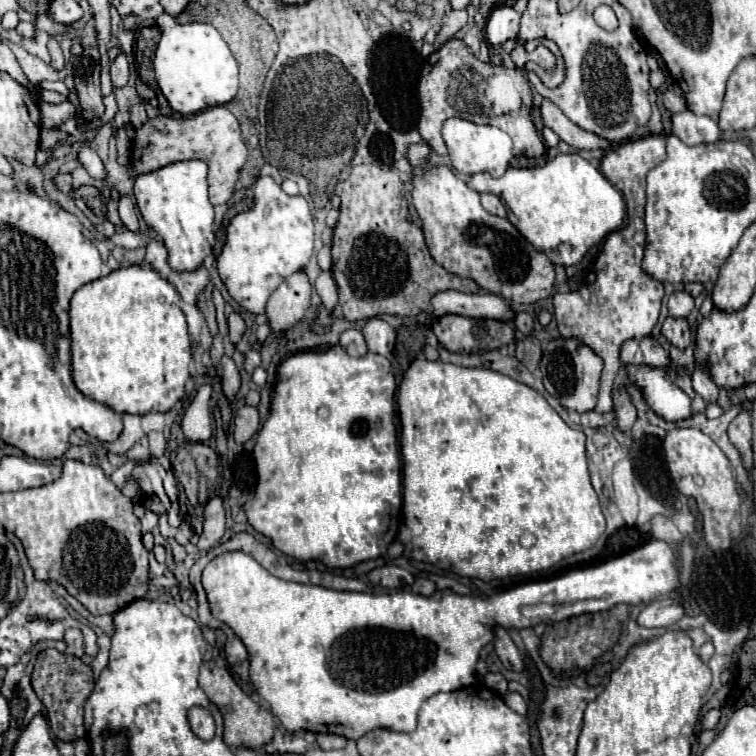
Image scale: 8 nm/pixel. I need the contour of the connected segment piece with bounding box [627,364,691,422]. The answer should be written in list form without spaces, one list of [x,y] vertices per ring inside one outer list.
[[[627,366],[633,384],[641,386],[649,406],[669,422],[685,420],[691,416],[689,396],[671,382],[663,370],[651,366]]]

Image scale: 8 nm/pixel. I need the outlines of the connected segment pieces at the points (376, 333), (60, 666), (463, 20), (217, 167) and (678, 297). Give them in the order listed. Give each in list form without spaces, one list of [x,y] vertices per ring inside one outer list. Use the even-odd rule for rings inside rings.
[[[371,318],[367,320],[363,328],[363,336],[367,340],[369,352],[381,354],[381,356],[391,356],[395,348],[395,328],[391,328],[385,320]]]
[[[49,648],[37,656],[31,682],[33,682],[33,690],[37,692],[37,696],[41,698],[41,702],[47,708],[49,724],[51,724],[55,736],[59,740],[65,740],[65,742],[75,742],[75,740],[83,738],[85,736],[83,706],[85,706],[85,700],[89,698],[89,694],[93,692],[93,686],[95,686],[93,670],[87,664],[83,664],[81,658],[61,654],[57,650]]]
[[[451,10],[447,12],[447,16],[443,16],[443,26],[433,42],[435,50],[439,50],[449,38],[453,38],[463,26],[467,24],[467,10]]]
[[[213,106],[187,118],[157,116],[137,130],[133,146],[133,176],[151,172],[181,160],[203,160],[209,166],[209,200],[211,204],[225,204],[239,178],[239,170],[247,160],[247,146],[243,142],[237,118],[225,106]]]
[[[679,290],[679,292],[669,296],[667,308],[669,308],[671,318],[687,318],[687,314],[693,308],[693,298],[685,290]]]

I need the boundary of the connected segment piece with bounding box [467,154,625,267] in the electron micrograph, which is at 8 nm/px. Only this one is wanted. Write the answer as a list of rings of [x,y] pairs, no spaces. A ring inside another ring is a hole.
[[[557,154],[545,166],[509,168],[501,178],[473,174],[467,186],[479,194],[493,192],[505,204],[509,222],[553,264],[573,266],[609,232],[623,226],[625,200],[621,192],[579,154]]]

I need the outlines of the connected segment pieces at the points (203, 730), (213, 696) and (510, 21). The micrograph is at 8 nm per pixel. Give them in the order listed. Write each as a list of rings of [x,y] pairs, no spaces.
[[[191,708],[189,710],[189,722],[191,722],[191,730],[199,738],[211,740],[215,736],[215,724],[213,724],[213,716],[209,714],[209,710],[205,710],[205,708]]]
[[[213,660],[201,664],[201,674],[199,674],[199,686],[207,694],[207,698],[221,710],[223,720],[225,720],[225,734],[223,740],[227,746],[245,746],[245,748],[261,748],[263,744],[271,742],[275,724],[273,724],[273,714],[262,708],[257,702],[253,702],[233,680],[227,668],[219,668]]]
[[[497,6],[487,18],[487,40],[493,46],[501,46],[505,40],[515,38],[519,32],[521,14],[517,14],[511,6]]]

